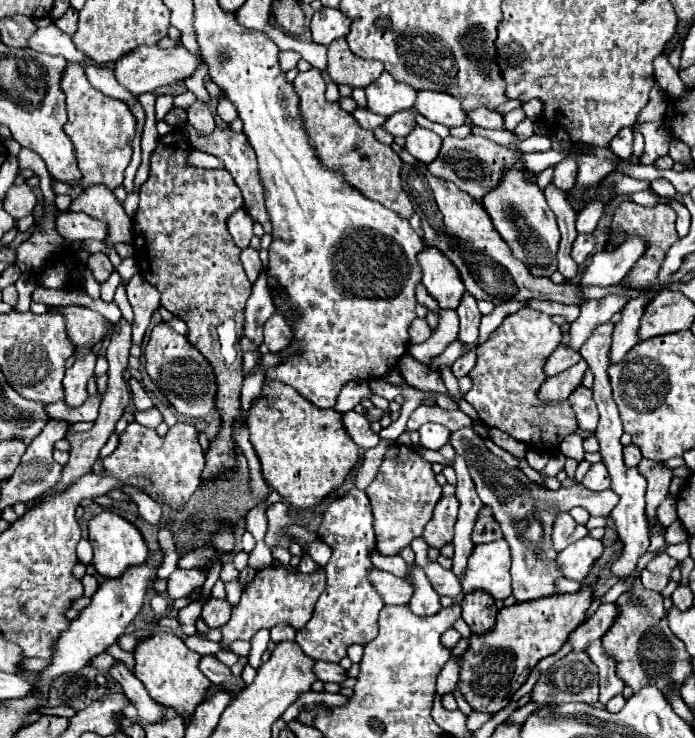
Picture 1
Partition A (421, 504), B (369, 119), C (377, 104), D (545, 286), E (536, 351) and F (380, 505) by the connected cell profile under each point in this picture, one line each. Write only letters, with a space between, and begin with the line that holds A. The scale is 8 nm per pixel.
A F
B
C
D
E

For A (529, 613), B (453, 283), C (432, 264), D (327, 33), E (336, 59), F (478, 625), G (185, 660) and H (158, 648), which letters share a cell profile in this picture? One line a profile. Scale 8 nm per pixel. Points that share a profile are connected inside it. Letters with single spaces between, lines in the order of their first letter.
A
B C
D
E
F
G H

